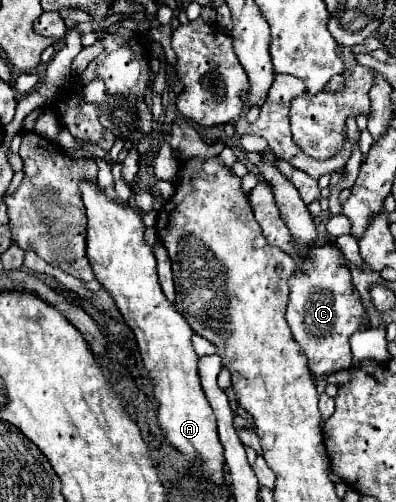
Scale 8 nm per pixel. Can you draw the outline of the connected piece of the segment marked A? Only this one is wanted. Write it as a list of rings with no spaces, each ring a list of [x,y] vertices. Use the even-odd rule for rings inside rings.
[[[83,181],[81,197],[87,209],[87,257],[93,267],[95,279],[103,283],[103,287],[113,295],[119,311],[133,327],[143,363],[155,381],[155,397],[159,401],[159,425],[163,427],[167,439],[173,447],[177,447],[189,459],[205,461],[205,475],[215,483],[223,485],[223,445],[217,437],[215,415],[211,411],[209,401],[205,399],[205,391],[199,383],[199,367],[197,353],[193,351],[191,335],[193,329],[183,319],[181,313],[175,311],[173,305],[167,303],[167,297],[161,291],[157,279],[157,261],[153,251],[143,239],[143,219],[129,205],[123,207],[109,199],[105,191],[97,185]]]

